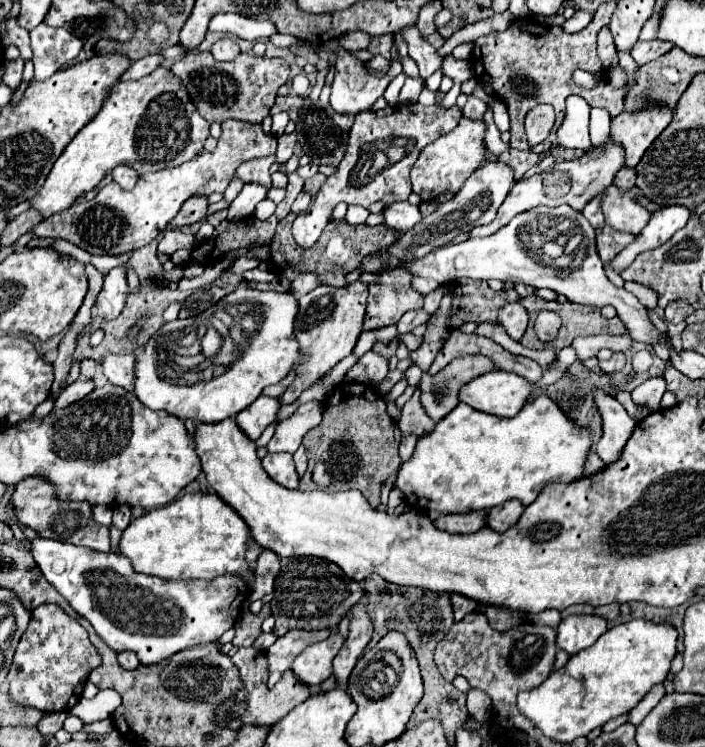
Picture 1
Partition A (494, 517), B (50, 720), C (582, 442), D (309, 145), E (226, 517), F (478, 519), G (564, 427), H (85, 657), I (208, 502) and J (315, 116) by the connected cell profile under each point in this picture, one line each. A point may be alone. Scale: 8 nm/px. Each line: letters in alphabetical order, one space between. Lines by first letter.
A
B
C G
D J
E I
F
H

